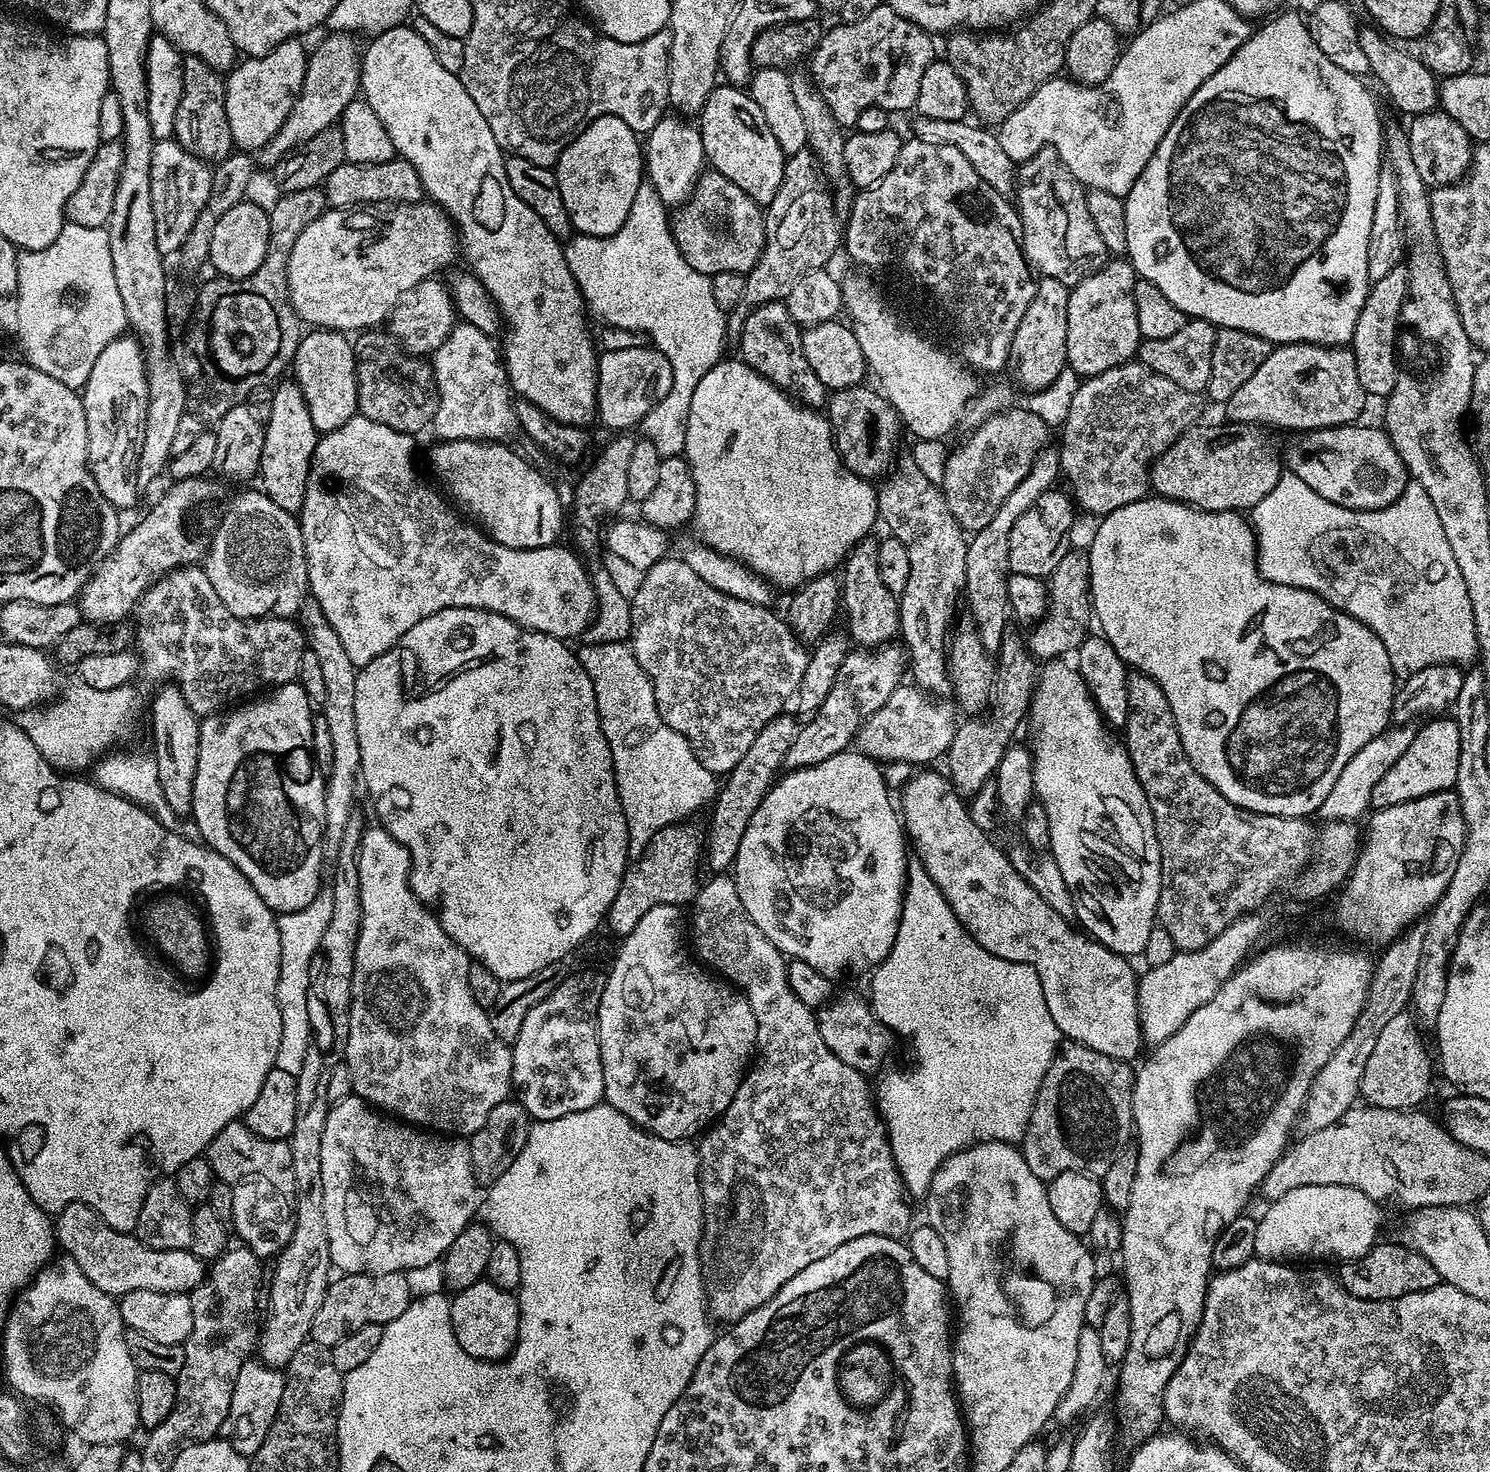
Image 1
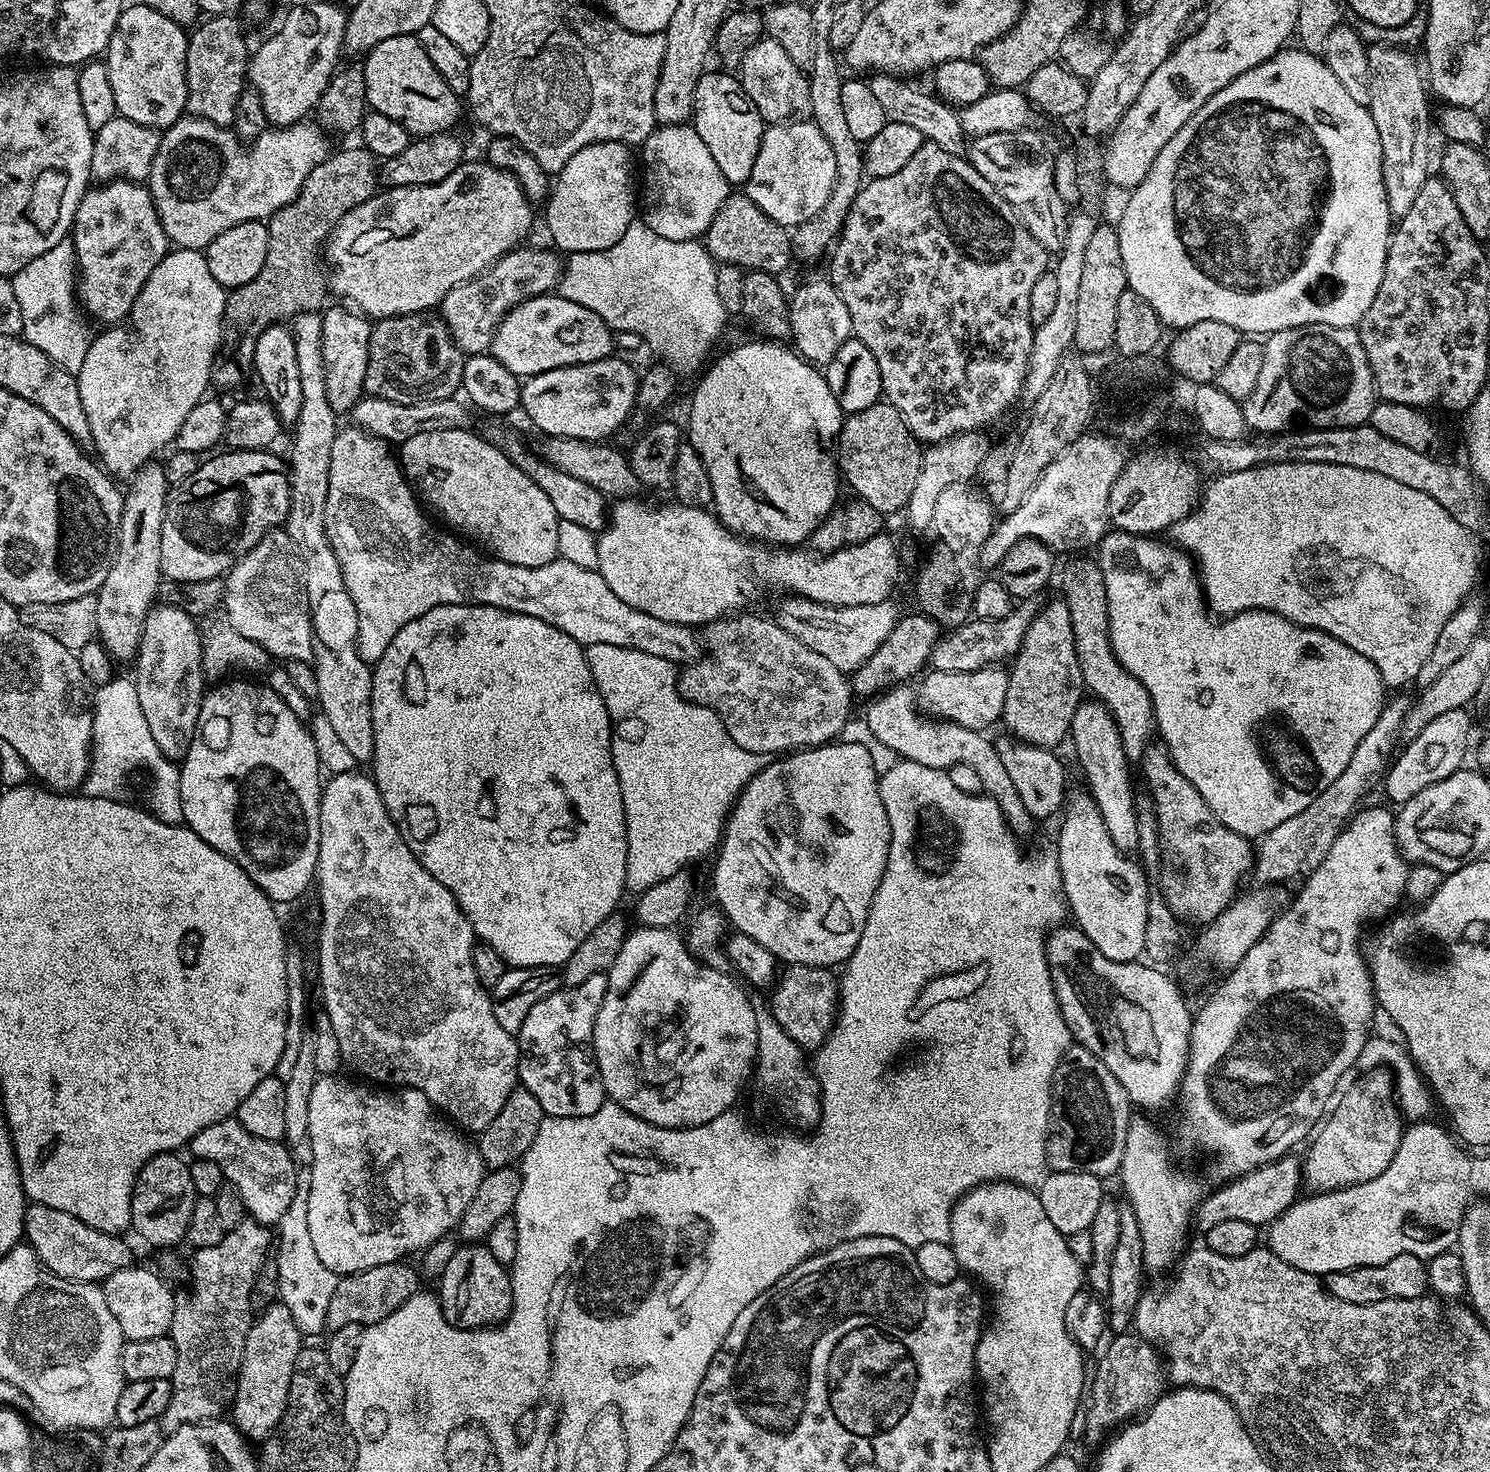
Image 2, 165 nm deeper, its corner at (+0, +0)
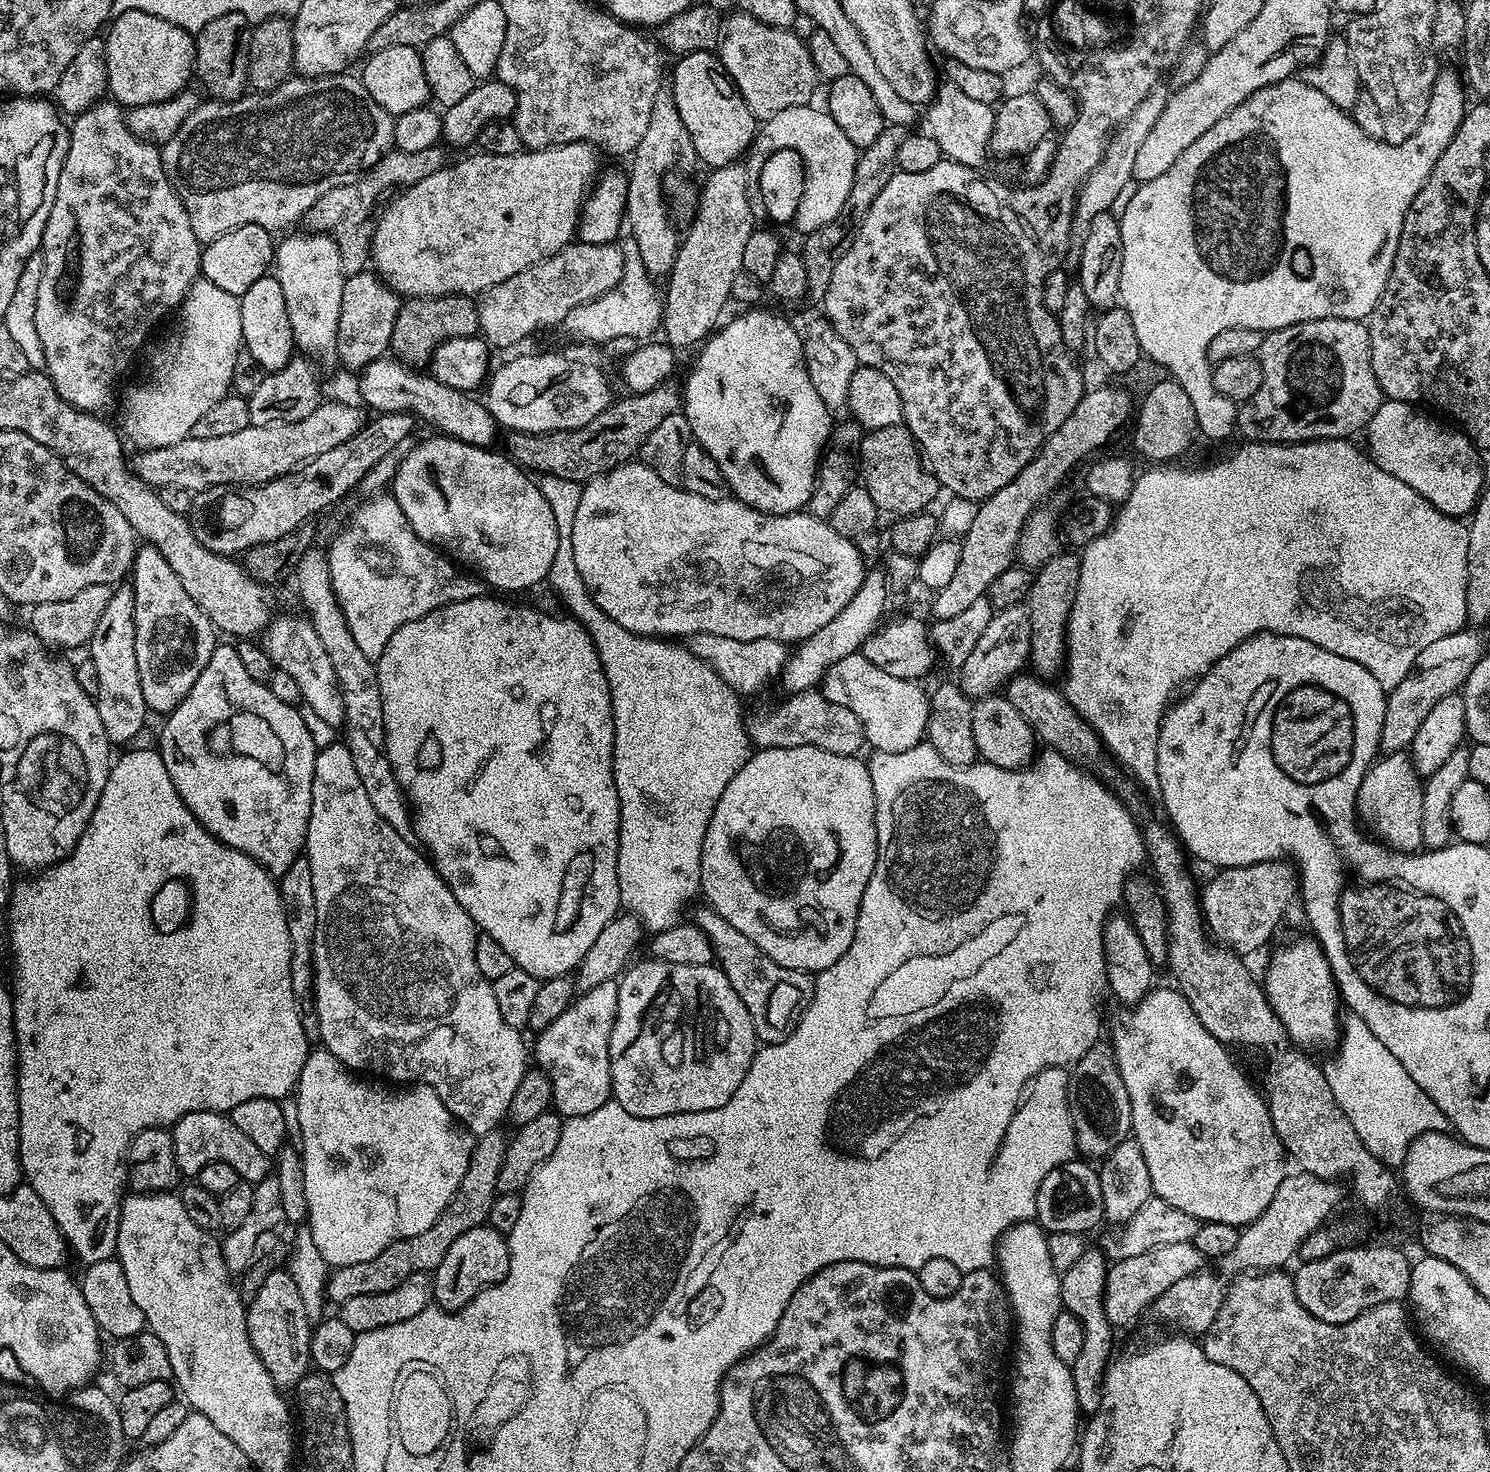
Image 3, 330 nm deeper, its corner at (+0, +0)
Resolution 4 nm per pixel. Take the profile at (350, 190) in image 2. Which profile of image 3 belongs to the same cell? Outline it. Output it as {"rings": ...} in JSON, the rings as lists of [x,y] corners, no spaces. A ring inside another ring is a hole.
{"rings":[[[437,146],[413,152],[387,152],[369,172],[357,176],[348,184],[334,186],[334,190],[322,194],[322,198],[314,202],[314,206],[306,214],[307,227],[313,232],[325,233],[335,240],[345,277],[358,274],[369,267],[370,241],[376,229],[380,199],[414,186],[422,178],[430,178],[430,174],[445,167],[443,151],[445,152],[443,147]]]}

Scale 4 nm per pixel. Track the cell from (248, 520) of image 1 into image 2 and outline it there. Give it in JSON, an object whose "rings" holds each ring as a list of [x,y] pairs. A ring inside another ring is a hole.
{"rings":[[[267,532],[241,560],[236,561],[235,566],[228,569],[222,608],[232,629],[258,642],[269,657],[276,659],[277,656],[280,662],[313,659],[312,611],[308,605],[304,567],[287,532]]]}

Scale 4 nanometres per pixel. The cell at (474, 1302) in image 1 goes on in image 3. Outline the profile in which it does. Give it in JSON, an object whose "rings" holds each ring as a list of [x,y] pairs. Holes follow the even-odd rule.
{"rings":[[[479,1224],[474,1230],[466,1230],[446,1250],[446,1258],[431,1273],[432,1298],[437,1308],[456,1312],[472,1301],[482,1289],[504,1280],[510,1270],[510,1254],[505,1233],[494,1230],[488,1224]]]}

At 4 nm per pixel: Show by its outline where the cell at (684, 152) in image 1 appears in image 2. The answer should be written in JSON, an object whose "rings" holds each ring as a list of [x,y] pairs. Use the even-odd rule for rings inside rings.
{"rings":[[[691,123],[666,124],[659,125],[651,132],[640,151],[644,162],[640,208],[642,222],[662,238],[675,241],[701,239],[714,214],[732,192],[731,184],[718,170],[718,164],[707,149],[706,142],[702,141]]]}

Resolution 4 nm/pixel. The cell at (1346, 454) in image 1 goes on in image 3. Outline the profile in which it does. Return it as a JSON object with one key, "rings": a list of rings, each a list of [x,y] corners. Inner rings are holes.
{"rings":[[[1452,68],[1437,71],[1432,101],[1428,107],[1426,133],[1428,132],[1428,157],[1420,160],[1420,148],[1415,139],[1401,144],[1389,144],[1387,140],[1376,140],[1352,120],[1345,109],[1334,106],[1326,94],[1314,90],[1303,78],[1280,80],[1265,88],[1259,88],[1246,102],[1234,106],[1230,114],[1218,118],[1202,138],[1197,138],[1191,146],[1186,146],[1182,154],[1178,154],[1174,166],[1166,170],[1158,178],[1143,181],[1137,187],[1130,206],[1120,219],[1122,230],[1122,282],[1120,283],[1119,303],[1130,314],[1130,322],[1134,322],[1134,331],[1138,333],[1141,353],[1147,359],[1158,362],[1166,369],[1171,379],[1181,384],[1191,399],[1197,418],[1197,430],[1201,437],[1208,440],[1224,440],[1234,432],[1234,405],[1232,401],[1220,398],[1212,389],[1212,364],[1208,359],[1210,338],[1222,330],[1231,328],[1258,328],[1271,330],[1282,328],[1285,324],[1301,324],[1307,320],[1325,320],[1326,318],[1342,318],[1343,320],[1363,321],[1372,315],[1378,298],[1382,298],[1382,290],[1386,290],[1386,282],[1390,278],[1390,270],[1394,262],[1394,254],[1398,250],[1398,238],[1402,234],[1402,222],[1406,218],[1406,210],[1410,210],[1410,202],[1426,186],[1426,178],[1430,178],[1432,164],[1442,158],[1442,150],[1450,146],[1450,138],[1458,130],[1464,120],[1466,103],[1464,104],[1466,84],[1461,73]]]}

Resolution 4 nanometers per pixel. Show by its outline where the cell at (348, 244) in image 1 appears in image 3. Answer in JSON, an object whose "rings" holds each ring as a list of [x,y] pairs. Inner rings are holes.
{"rings":[[[559,144],[556,148],[521,150],[513,156],[475,155],[468,156],[465,160],[458,161],[457,164],[449,163],[447,166],[439,168],[434,174],[430,174],[430,178],[422,178],[414,186],[403,189],[391,201],[393,204],[388,209],[385,207],[379,213],[376,229],[370,241],[370,264],[376,275],[385,280],[389,288],[399,292],[401,297],[451,296],[453,294],[475,297],[488,288],[498,286],[498,282],[506,282],[506,278],[514,278],[514,274],[522,274],[522,270],[558,254],[558,250],[562,250],[567,244],[573,243],[581,223],[581,209],[584,207],[585,200],[589,196],[598,173],[601,171],[600,160],[596,157],[598,152],[593,145]]]}

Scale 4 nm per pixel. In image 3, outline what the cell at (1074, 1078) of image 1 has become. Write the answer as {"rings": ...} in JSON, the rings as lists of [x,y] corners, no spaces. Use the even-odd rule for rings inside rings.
{"rings":[[[1098,1042],[1090,1046],[1088,1053],[1070,1069],[1068,1109],[1074,1126],[1076,1150],[1081,1157],[1106,1157],[1114,1146],[1129,1139],[1132,1131],[1130,1094],[1126,1094],[1126,1082],[1122,1082],[1111,1043]]]}

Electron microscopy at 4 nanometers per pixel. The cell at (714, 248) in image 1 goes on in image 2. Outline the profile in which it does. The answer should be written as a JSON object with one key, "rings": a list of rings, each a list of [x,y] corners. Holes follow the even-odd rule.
{"rings":[[[731,194],[722,202],[707,232],[702,237],[702,243],[711,254],[713,261],[720,264],[737,264],[740,268],[754,272],[770,272],[781,274],[788,268],[788,263],[793,263],[792,237],[789,229],[772,221],[762,210],[758,208],[745,194]]]}

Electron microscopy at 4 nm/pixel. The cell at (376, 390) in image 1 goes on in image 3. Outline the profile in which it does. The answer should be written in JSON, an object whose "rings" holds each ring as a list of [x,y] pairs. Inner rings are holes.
{"rings":[[[453,294],[451,296],[413,296],[405,299],[400,305],[400,313],[394,322],[394,334],[392,335],[391,355],[397,358],[408,358],[404,356],[431,357],[431,354],[443,340],[450,338],[466,338],[480,332],[478,322],[478,310],[476,300],[470,296]]]}

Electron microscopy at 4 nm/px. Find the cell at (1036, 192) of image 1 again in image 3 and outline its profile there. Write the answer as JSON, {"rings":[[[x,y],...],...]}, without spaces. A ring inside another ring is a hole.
{"rings":[[[947,82],[937,87],[936,95],[932,97],[931,104],[927,105],[928,128],[927,135],[938,142],[941,153],[956,164],[971,165],[972,160],[980,160],[989,155],[990,141],[994,122],[996,121],[996,108],[986,102],[974,102],[967,94],[962,94],[958,86]]]}

